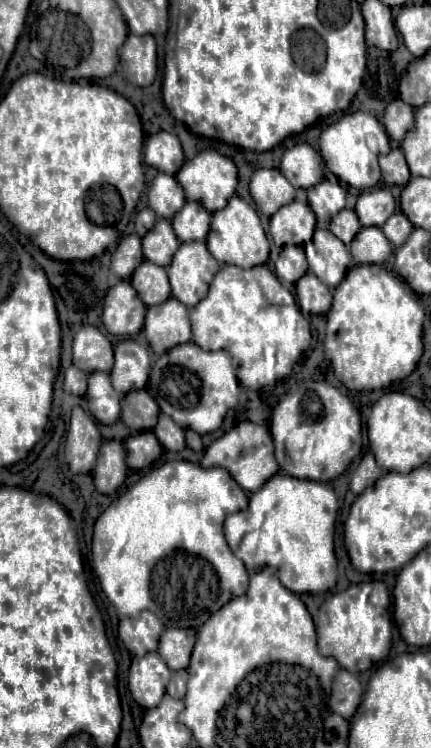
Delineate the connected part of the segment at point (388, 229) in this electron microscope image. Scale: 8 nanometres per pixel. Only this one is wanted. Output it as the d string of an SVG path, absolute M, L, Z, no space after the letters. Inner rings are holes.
M394 213L386 223L384 223L384 227L382 227L382 231L384 231L384 235L396 245L396 247L400 247L406 239L408 239L408 235L412 233L412 223L408 223L408 217L404 215L404 213Z

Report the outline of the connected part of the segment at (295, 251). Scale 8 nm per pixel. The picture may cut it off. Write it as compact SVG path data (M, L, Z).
M284 247L276 261L276 275L284 283L296 283L308 271L306 255L302 247Z

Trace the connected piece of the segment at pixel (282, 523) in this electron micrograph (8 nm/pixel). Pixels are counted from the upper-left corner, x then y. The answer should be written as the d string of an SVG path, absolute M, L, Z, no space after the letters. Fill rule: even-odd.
M274 475L264 483L264 487L260 487L260 491L250 495L246 510L228 515L224 522L224 535L230 549L248 569L270 565L278 569L282 585L290 591L326 593L336 585L338 577L334 555L336 513L338 501L330 485ZM236 519L242 523L236 523Z

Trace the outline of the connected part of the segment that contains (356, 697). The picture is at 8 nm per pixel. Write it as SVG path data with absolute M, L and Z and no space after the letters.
M340 669L334 685L332 685L332 697L330 697L330 709L338 715L342 715L344 719L350 719L362 699L362 685L360 681L346 669Z

